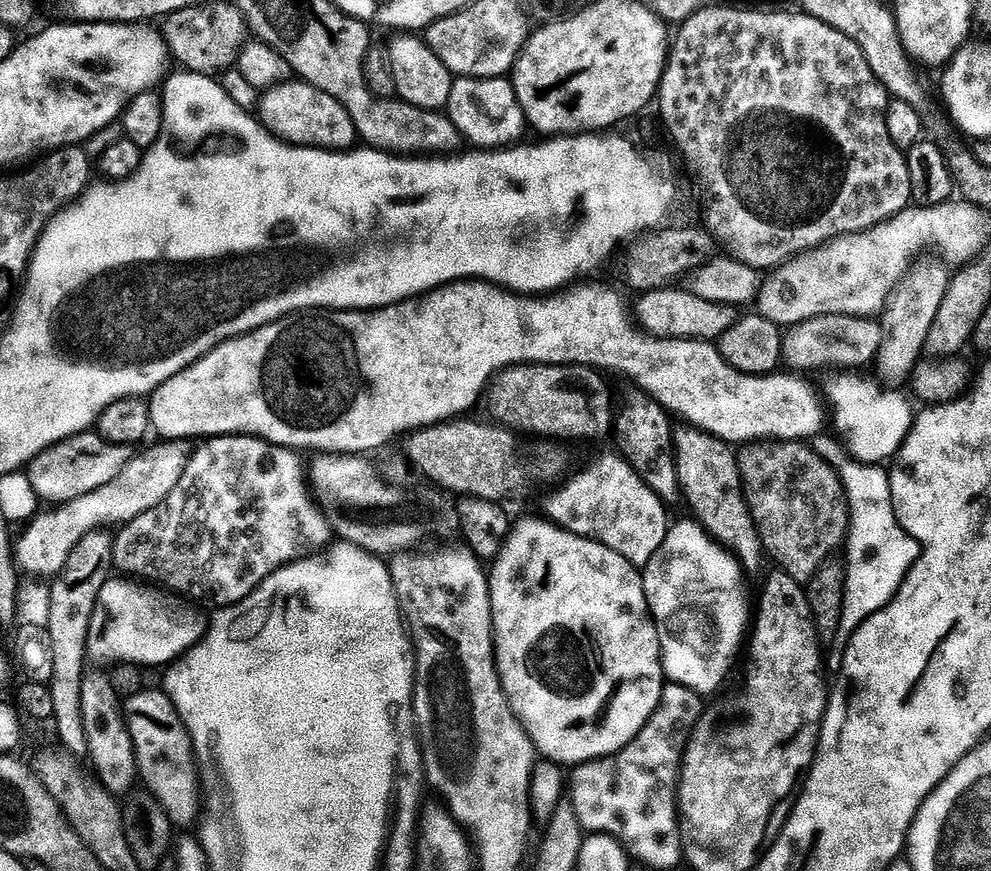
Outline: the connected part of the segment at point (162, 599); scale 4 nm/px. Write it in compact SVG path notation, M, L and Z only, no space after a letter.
M109 578L98 594L96 609L89 624L87 659L91 663L93 660L92 664L96 666L106 666L104 664L112 664L115 660L120 664L171 665L181 659L195 644L199 644L208 631L206 616L196 608L199 607L155 586L145 586L128 578Z

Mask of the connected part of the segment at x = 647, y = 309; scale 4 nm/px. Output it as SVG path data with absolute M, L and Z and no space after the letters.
M678 286L659 288L643 293L637 299L639 302L636 308L634 306L634 318L647 335L665 340L714 342L740 317L739 311L733 305L704 300L689 289L680 290L676 287Z

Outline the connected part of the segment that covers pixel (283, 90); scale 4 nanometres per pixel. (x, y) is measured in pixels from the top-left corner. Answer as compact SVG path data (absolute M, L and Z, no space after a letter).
M285 82L275 84L273 88L267 89L260 100L260 112L258 119L269 132L278 140L283 140L286 144L295 144L297 148L322 148L325 152L342 152L353 147L352 143L357 143L358 137L354 122L350 122L350 114L330 94L322 94L314 86L303 82Z

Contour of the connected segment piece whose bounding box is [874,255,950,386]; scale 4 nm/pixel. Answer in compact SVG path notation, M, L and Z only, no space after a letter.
M939 255L922 256L912 260L908 272L888 297L882 313L884 344L875 358L874 368L880 371L879 379L888 386L900 386L903 380L905 383L909 379L925 351L924 343L930 334L930 326L934 326L938 306L942 306L942 298L946 298L949 265Z

